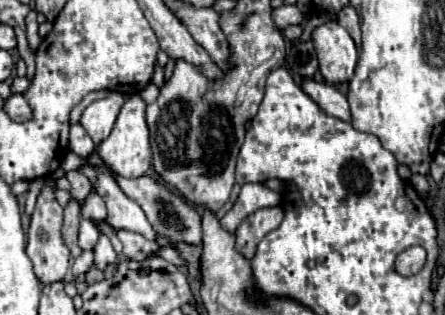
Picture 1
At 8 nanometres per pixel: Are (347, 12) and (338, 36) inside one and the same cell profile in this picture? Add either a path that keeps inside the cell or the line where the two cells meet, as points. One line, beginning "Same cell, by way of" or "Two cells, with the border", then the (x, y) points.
Two cells, with the border (335, 20), (348, 30), (352, 39), (356, 42), (357, 48), (359, 48)

